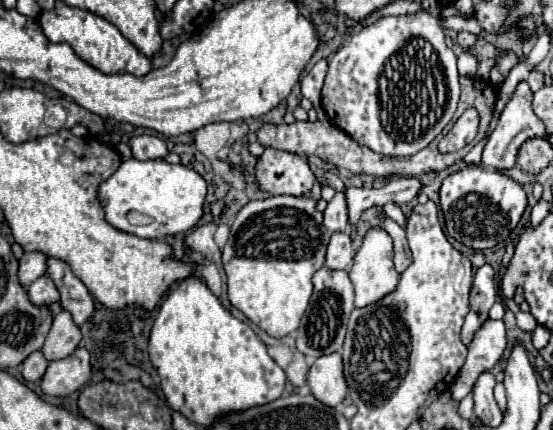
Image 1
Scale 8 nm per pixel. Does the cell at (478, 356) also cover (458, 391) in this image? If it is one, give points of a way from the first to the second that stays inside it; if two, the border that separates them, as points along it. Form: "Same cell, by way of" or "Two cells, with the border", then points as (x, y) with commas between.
Same cell, by way of (468, 374)

